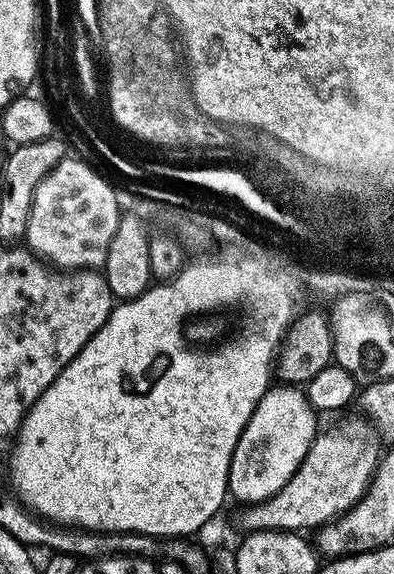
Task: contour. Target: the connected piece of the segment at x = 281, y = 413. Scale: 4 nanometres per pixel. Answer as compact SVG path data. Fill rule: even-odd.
M287 383L269 388L258 403L254 415L250 415L234 447L228 472L229 494L244 501L240 503L257 503L266 501L278 491L282 491L282 487L286 487L286 483L292 478L294 471L298 471L310 451L312 440L318 432L316 420L316 410L299 388Z

